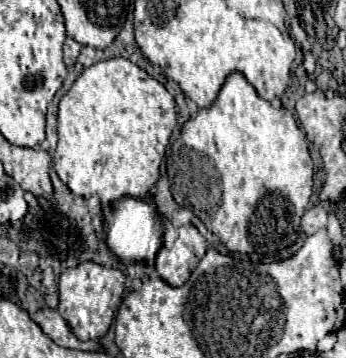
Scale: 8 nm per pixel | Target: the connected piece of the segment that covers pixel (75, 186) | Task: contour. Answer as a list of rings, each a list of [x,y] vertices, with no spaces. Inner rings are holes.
[[[127,58],[101,60],[85,68],[81,76],[73,82],[71,90],[59,102],[59,142],[53,154],[53,168],[73,194],[83,198],[97,194],[103,206],[109,206],[123,196],[145,198],[159,180],[159,164],[165,156],[165,148],[169,144],[175,124],[175,100],[159,80],[149,76],[143,68]]]

